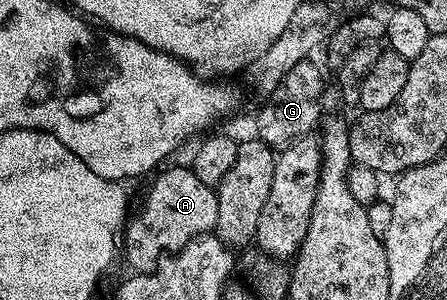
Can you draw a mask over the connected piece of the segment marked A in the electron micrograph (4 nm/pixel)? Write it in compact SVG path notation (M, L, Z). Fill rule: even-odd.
M187 165L172 166L159 174L151 179L152 187L148 190L144 210L131 215L122 236L123 257L124 254L128 257L129 264L133 266L131 269L138 274L151 274L161 256L176 254L201 234L215 231L218 220L215 189L202 184L191 168Z

